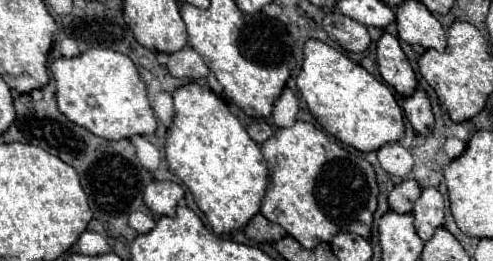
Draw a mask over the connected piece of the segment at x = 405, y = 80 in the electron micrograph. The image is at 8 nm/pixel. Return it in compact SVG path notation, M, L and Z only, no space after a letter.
M383 34L377 42L377 66L381 78L395 88L401 96L411 96L417 90L415 72L409 66L407 56L399 48L399 42L391 34Z

